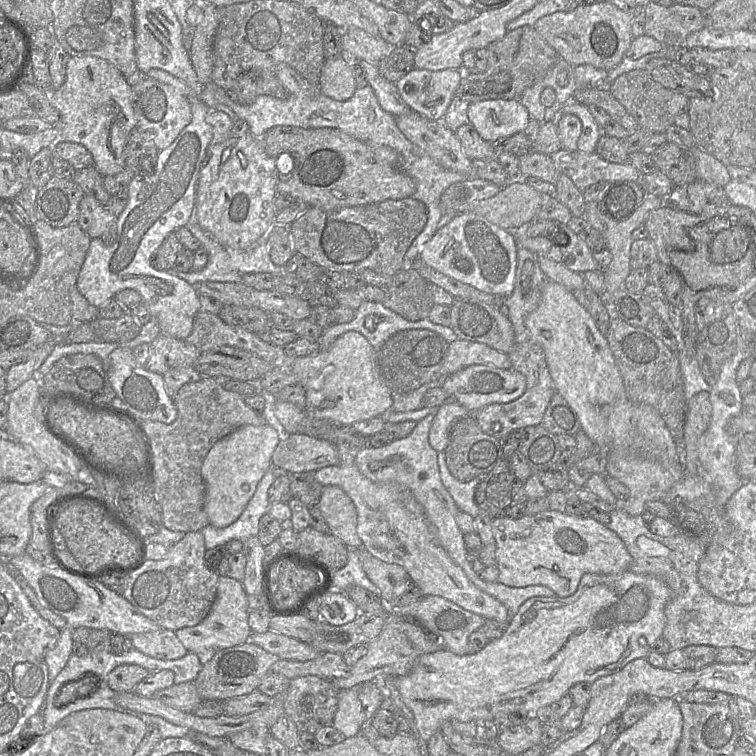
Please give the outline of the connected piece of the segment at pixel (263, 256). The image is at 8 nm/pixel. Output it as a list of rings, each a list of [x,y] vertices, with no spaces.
[[[197,192],[195,204],[193,206],[192,215],[186,224],[187,229],[200,241],[201,245],[208,253],[208,262],[200,271],[190,271],[187,273],[174,271],[177,277],[185,280],[190,285],[195,285],[204,281],[211,282],[241,282],[242,276],[248,273],[271,273],[279,277],[287,274],[284,266],[274,264],[270,259],[271,242],[268,240],[271,229],[268,229],[257,241],[257,246],[247,250],[234,250],[222,245],[213,239],[210,234],[204,232],[198,225],[197,219]]]

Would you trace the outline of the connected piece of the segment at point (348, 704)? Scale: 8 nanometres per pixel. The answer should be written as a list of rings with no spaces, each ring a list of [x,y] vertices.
[[[355,685],[339,693],[338,708],[332,726],[345,738],[359,735],[365,726],[364,710],[358,697],[359,688],[360,685]]]

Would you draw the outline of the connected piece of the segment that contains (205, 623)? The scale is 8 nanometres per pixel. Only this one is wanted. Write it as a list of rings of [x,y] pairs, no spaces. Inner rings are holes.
[[[228,576],[219,577],[216,598],[207,617],[196,626],[175,631],[176,637],[188,652],[209,648],[218,651],[248,642],[252,631],[248,624],[250,609],[247,596],[242,581]]]

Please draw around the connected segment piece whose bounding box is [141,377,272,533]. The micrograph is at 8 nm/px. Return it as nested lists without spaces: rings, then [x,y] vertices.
[[[202,377],[197,382],[183,385],[173,399],[177,418],[171,424],[152,420],[141,420],[147,433],[153,453],[155,499],[161,507],[163,526],[183,533],[201,531],[209,524],[205,507],[205,484],[201,475],[202,463],[214,444],[232,431],[244,425],[260,426],[268,423],[270,417],[252,410],[237,392],[226,390],[214,378]]]

